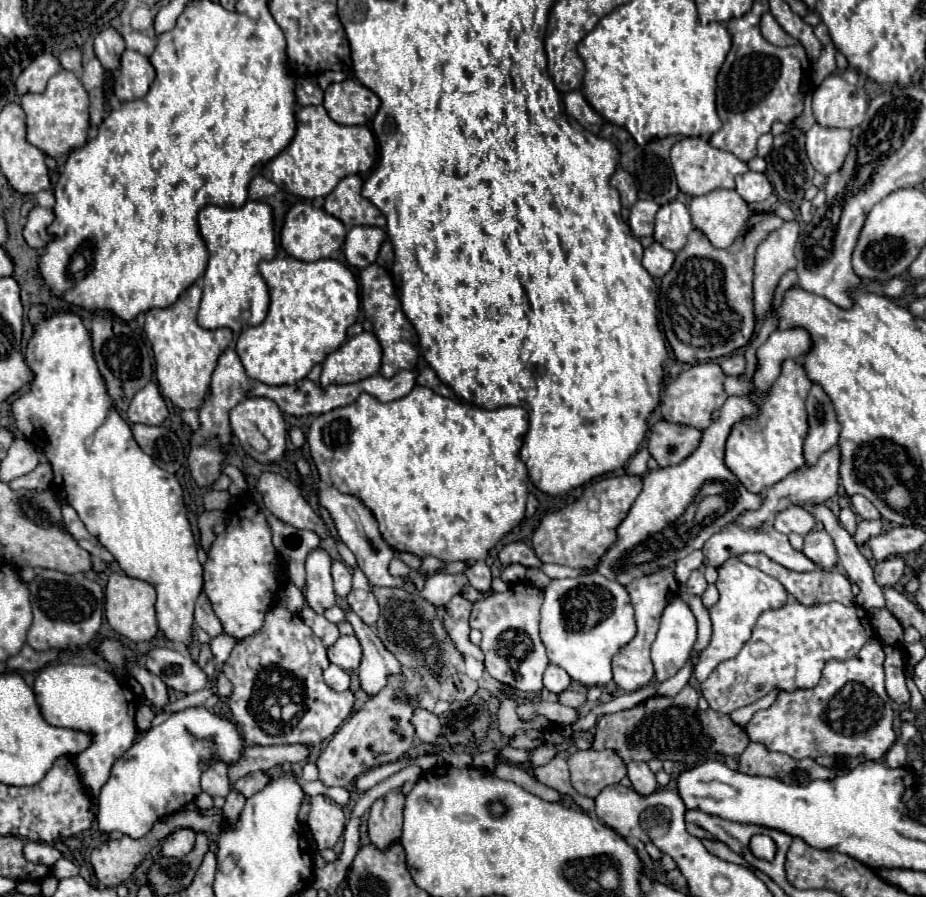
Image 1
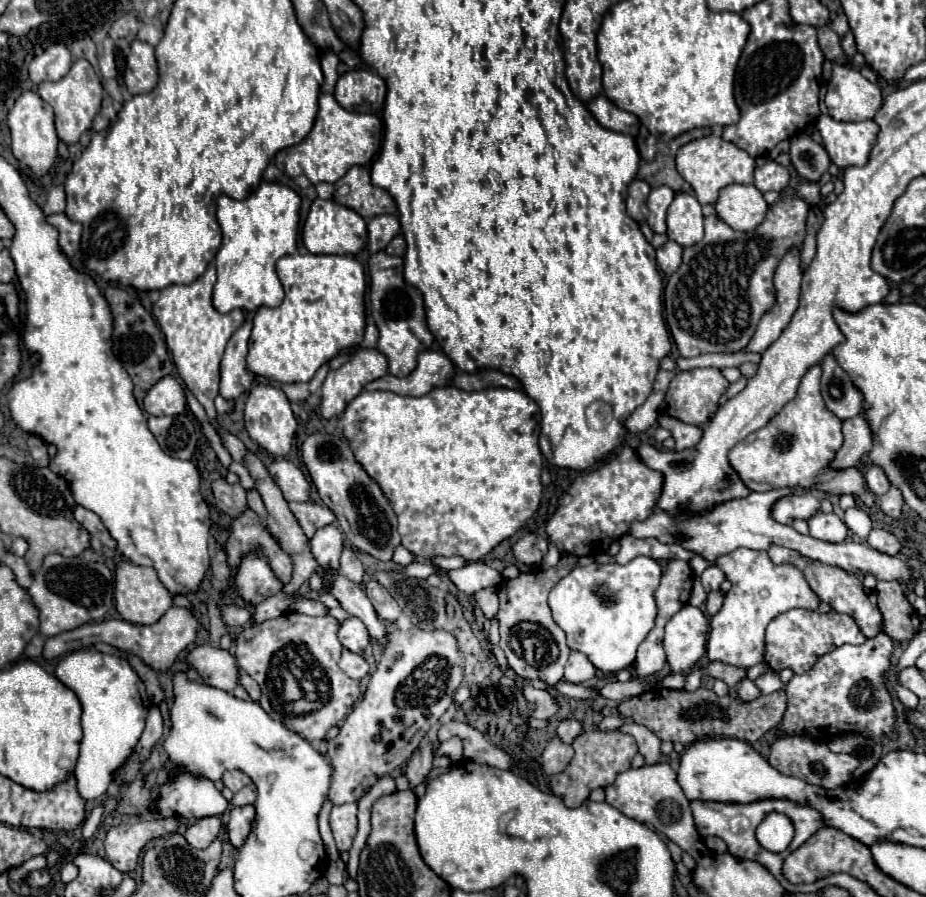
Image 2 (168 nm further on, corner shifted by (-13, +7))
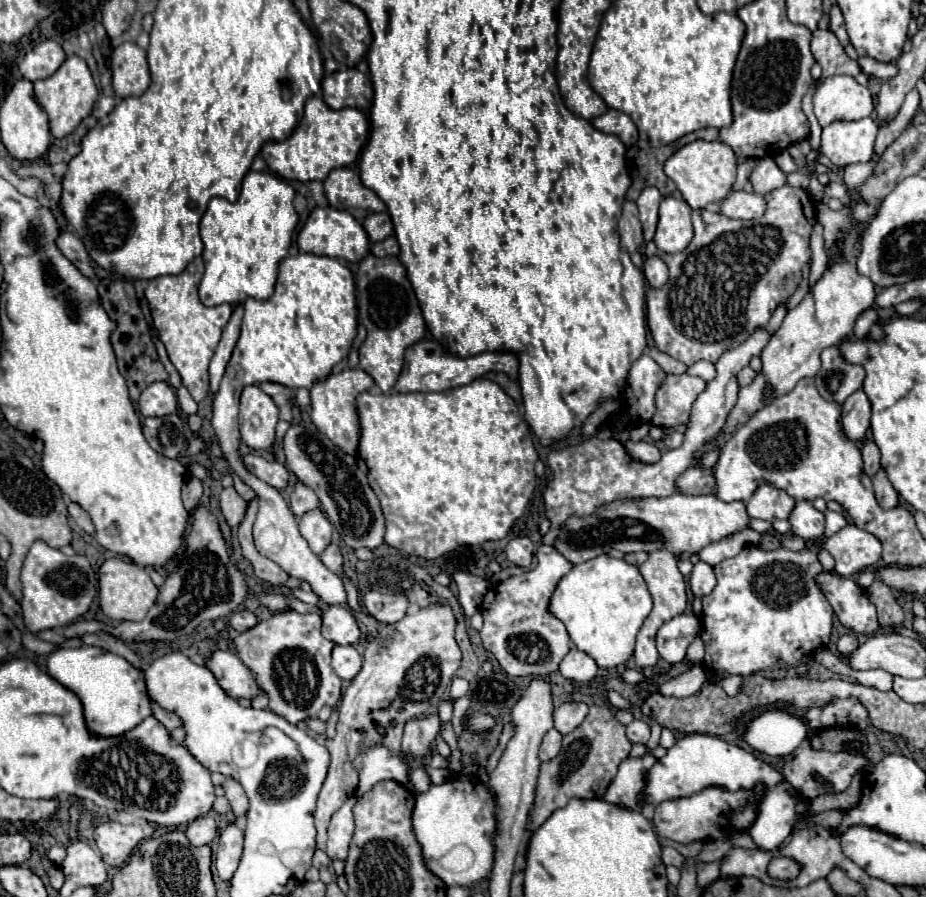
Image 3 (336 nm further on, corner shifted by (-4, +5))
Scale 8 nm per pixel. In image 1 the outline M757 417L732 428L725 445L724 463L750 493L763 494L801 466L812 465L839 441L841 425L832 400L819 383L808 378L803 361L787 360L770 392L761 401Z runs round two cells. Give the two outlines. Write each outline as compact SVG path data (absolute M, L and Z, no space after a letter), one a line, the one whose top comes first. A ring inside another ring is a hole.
M787 360L770 392L759 401L760 412L757 417L743 419L732 428L726 440L724 463L750 493L763 494L764 490L782 481L789 473L805 466L804 442L809 432L805 402L812 384L803 367L803 361Z
M813 383L806 398L808 415L808 436L804 442L805 465L818 461L824 451L828 451L839 441L841 425L832 400L819 383Z

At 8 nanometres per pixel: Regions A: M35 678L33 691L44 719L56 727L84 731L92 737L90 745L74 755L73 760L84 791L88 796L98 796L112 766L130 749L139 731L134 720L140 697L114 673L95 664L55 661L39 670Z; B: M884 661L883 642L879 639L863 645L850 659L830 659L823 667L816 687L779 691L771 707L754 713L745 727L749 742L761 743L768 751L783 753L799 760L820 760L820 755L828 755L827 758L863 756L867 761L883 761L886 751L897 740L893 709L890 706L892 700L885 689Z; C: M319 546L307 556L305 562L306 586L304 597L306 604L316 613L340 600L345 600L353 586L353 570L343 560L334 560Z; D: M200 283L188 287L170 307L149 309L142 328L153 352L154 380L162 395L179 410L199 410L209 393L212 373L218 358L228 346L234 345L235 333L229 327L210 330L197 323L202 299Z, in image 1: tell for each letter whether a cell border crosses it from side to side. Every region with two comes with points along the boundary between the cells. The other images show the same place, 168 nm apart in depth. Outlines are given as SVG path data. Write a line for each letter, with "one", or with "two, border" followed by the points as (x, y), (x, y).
A: one
B: one
C: two, border (333, 561), (330, 566), (330, 573), (333, 590), (338, 599)
D: one

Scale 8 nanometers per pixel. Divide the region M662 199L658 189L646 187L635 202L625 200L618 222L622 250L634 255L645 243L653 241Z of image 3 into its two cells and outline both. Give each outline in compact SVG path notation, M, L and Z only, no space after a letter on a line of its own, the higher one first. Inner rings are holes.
M646 187L635 201L645 243L653 241L659 219L659 207L663 197L658 189Z
M625 200L619 217L618 233L620 247L628 254L634 255L636 251L645 247L639 212L634 201Z

